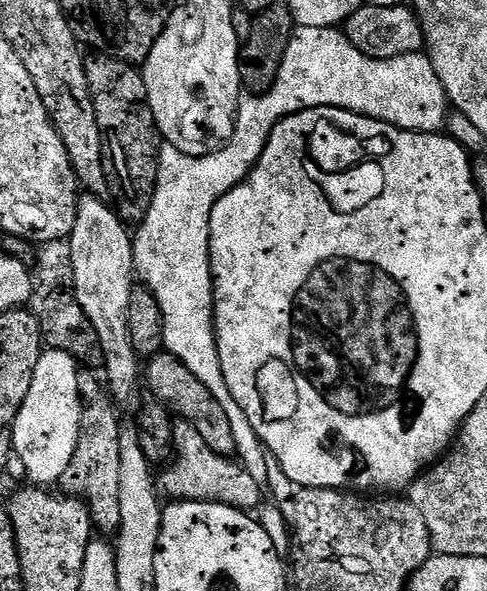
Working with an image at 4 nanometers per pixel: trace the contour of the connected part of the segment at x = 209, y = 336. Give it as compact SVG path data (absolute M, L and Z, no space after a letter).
M317 26L296 27L291 34L291 41L285 50L285 58L281 62L281 70L267 92L247 94L240 99L239 113L235 115L233 138L224 148L208 156L190 156L181 150L170 146L159 149L159 173L157 186L153 194L153 202L149 206L149 214L138 225L133 236L135 245L135 270L138 279L157 298L161 306L161 314L165 318L166 351L172 352L177 359L189 366L189 371L199 379L213 394L217 402L229 418L229 426L233 434L233 442L238 463L249 470L253 482L270 485L272 461L257 430L253 430L253 422L245 418L245 410L237 406L233 394L229 394L229 386L225 386L225 374L221 374L221 358L215 345L215 284L211 280L211 231L209 222L213 214L213 206L229 190L233 190L255 168L255 163L261 158L265 146L269 142L269 134L287 116L303 112L307 108L340 108L356 112L359 116L373 118L377 122L385 122L394 128L406 132L444 131L449 115L449 101L445 86L441 86L441 78L437 78L437 70L433 70L431 60L423 52L410 52L397 58L378 60L372 56L361 54L353 42L349 42L346 31L338 27L318 28Z

